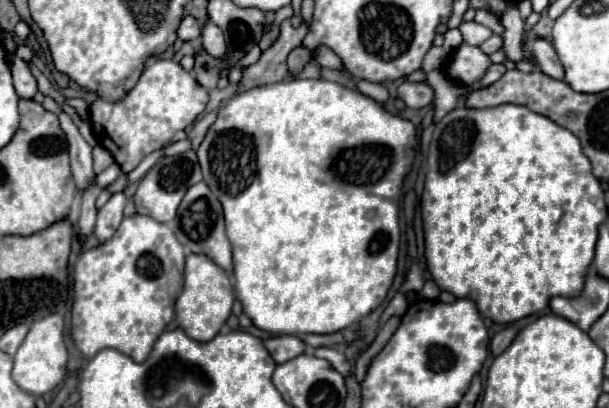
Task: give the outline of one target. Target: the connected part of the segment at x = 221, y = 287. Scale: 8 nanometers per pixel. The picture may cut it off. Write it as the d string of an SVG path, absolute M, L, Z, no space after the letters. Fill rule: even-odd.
M188 255L184 271L184 289L176 299L176 321L180 329L196 341L214 339L214 335L220 333L222 325L230 315L232 303L234 295L226 271L212 263L206 255Z

